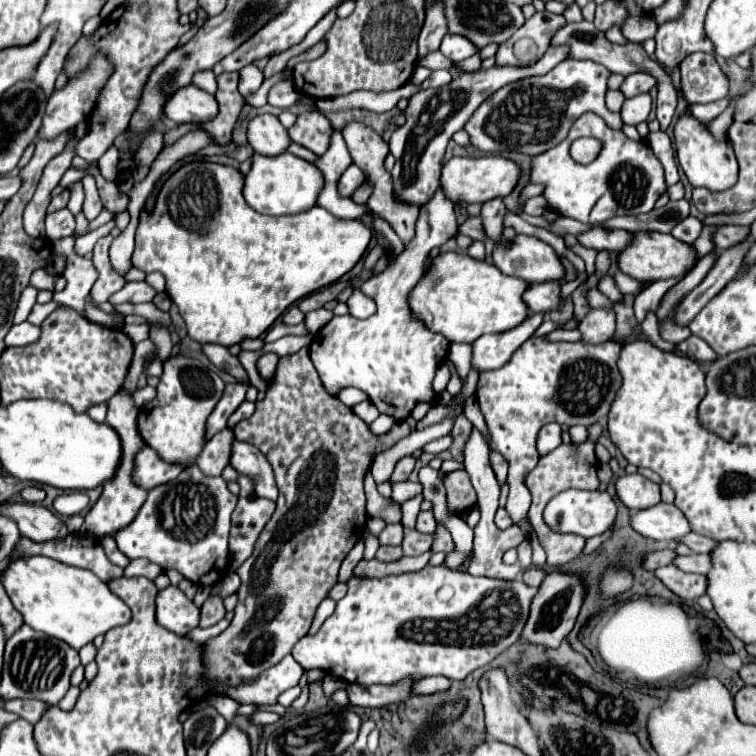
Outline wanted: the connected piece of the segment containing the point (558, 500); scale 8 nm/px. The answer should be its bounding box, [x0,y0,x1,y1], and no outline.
[544,489,616,539]

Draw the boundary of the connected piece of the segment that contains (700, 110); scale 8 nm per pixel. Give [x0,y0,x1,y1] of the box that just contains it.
[690,99,728,121]

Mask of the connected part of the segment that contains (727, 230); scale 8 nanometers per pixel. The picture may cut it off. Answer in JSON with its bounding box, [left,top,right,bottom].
[714,225,750,249]

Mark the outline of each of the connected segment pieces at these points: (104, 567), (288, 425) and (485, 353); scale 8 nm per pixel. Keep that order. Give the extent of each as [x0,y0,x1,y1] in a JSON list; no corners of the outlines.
[[16,533,122,583],[204,347,410,683],[472,313,544,369]]

